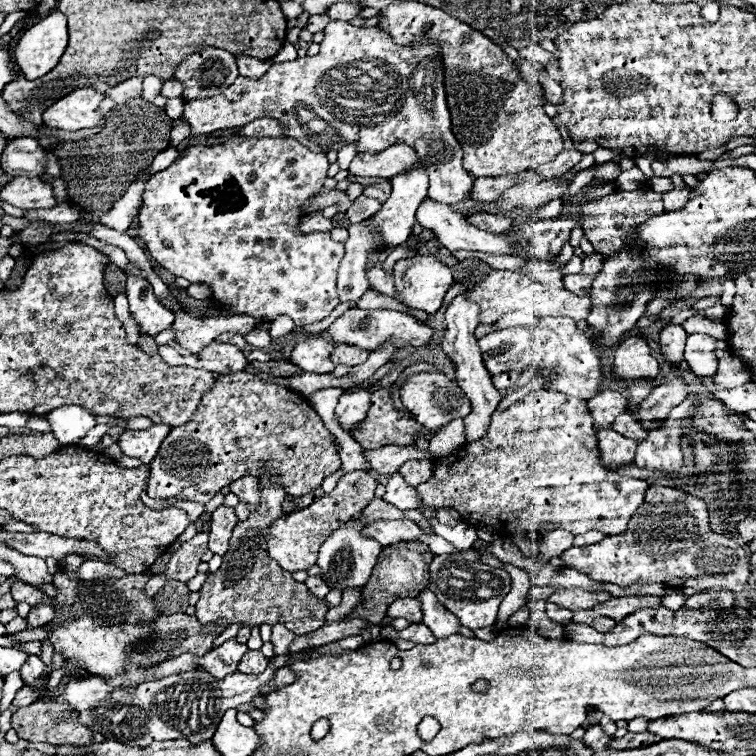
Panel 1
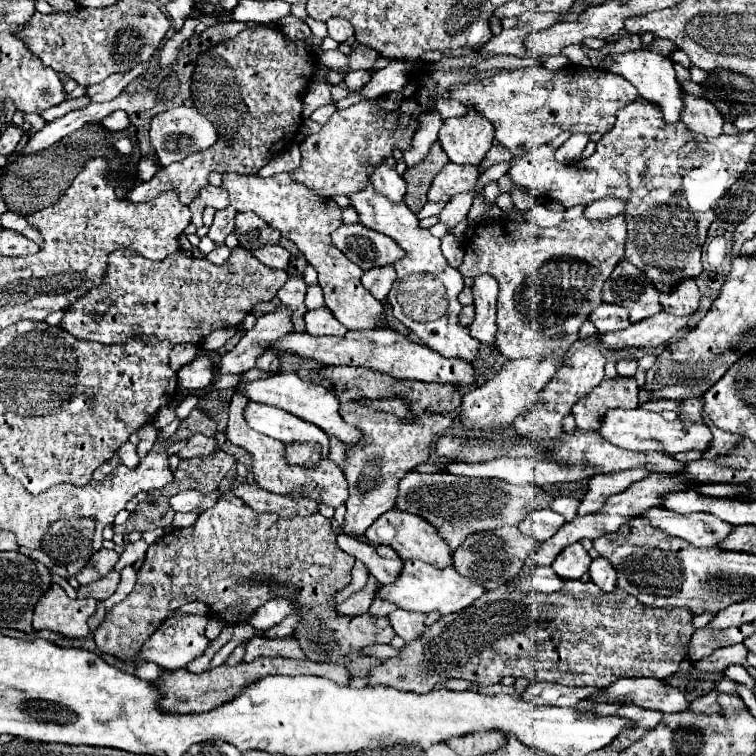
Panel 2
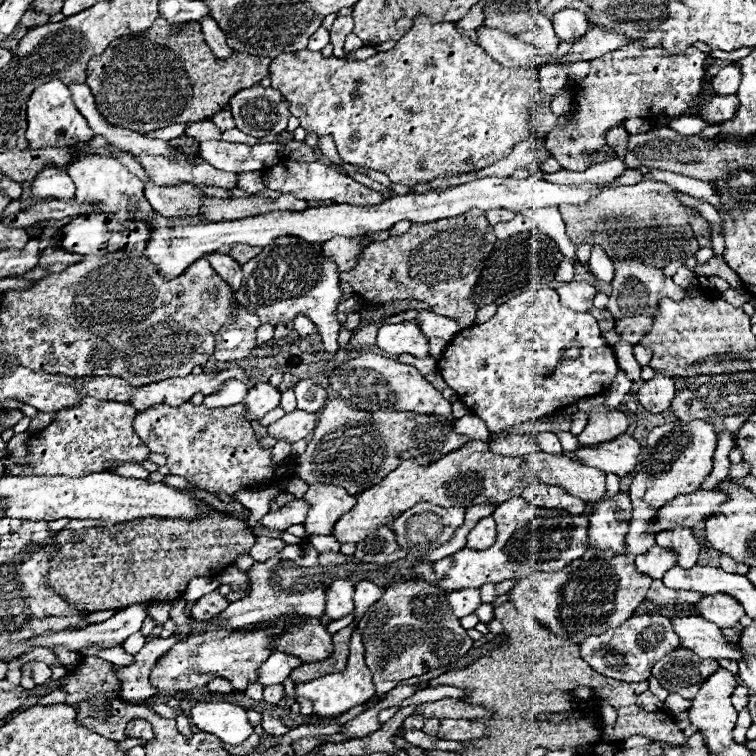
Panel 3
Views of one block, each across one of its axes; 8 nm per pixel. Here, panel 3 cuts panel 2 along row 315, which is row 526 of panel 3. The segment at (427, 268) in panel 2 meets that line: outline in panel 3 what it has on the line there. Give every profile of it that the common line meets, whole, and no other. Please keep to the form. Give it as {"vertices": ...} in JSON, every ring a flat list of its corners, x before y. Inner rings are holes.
{"vertices":[[418,502,394,520,394,532,396,542,408,554,426,554,450,542,454,530,462,524,464,508,438,508,430,502]]}

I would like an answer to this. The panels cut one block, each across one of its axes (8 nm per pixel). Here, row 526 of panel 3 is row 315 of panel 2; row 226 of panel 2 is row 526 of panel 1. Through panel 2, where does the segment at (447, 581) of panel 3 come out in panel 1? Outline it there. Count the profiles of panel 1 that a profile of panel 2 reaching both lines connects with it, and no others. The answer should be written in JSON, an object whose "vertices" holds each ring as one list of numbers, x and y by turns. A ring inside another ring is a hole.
{"vertices":[[532,390,526,398,514,402,512,406,508,406,506,410,496,410,492,414,492,422,488,426,488,434,470,444,468,448,462,448,460,452,456,454,450,454,450,456,444,456,444,458,438,458,434,462,434,476,426,482,426,484,420,484,416,486,416,490,420,492,420,498,424,500,426,506,434,508,434,510,440,510,440,508,454,508,460,512,462,520,466,524,472,524,476,526,478,530,486,530,486,532,492,532,492,534,498,534,498,536,512,536,514,532,522,530,522,532,538,532,542,528,542,524,552,524,554,528,564,528,564,530,570,530,574,536,578,534,584,534,588,530,600,530,604,532,606,536,618,536,622,532,626,532,626,524,630,520,630,516,636,512,638,506,644,504,644,494,648,490,648,482,646,480,636,480,636,478,630,478,626,474,620,474,620,472,610,472,606,470,604,466,598,464,598,456,596,452,592,452,596,448,596,430,594,430,594,424,590,420,590,412,586,408,586,402,574,398,574,396,568,396,568,394,560,394,560,392,546,392,546,390]]}

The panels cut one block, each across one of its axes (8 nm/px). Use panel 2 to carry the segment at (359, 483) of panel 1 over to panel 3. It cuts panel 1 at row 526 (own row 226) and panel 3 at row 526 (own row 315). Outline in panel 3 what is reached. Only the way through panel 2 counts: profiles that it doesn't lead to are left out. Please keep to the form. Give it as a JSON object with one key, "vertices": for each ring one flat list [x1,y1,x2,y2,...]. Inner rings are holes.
{"vertices":[[470,440,462,448,438,458,438,462,418,464,414,458,404,460,394,472,388,472,378,484,366,488,356,496,356,506,346,512,332,530,332,536,338,544,358,544,366,540,368,534,386,526,404,510,412,508,418,502,432,502,436,506,462,506,472,504,502,504,514,496,520,496,530,482,558,484,566,492,582,498,584,502,600,500,606,492,606,472,578,464,564,454,548,454,542,450,524,454,524,456,500,456,490,450,490,442]]}

